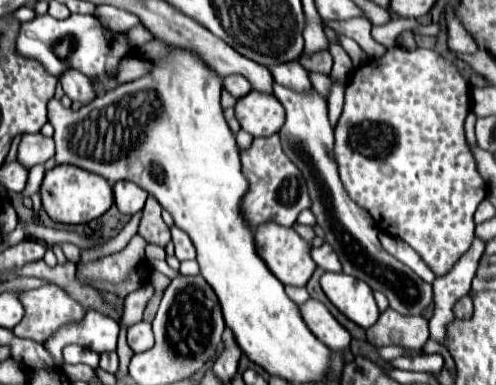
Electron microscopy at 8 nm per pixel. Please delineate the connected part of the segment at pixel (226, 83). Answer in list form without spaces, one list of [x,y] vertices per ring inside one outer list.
[[[227,76],[227,78],[223,78],[223,88],[235,98],[241,98],[241,96],[245,96],[251,90],[249,82],[245,78],[241,78],[241,76]]]

